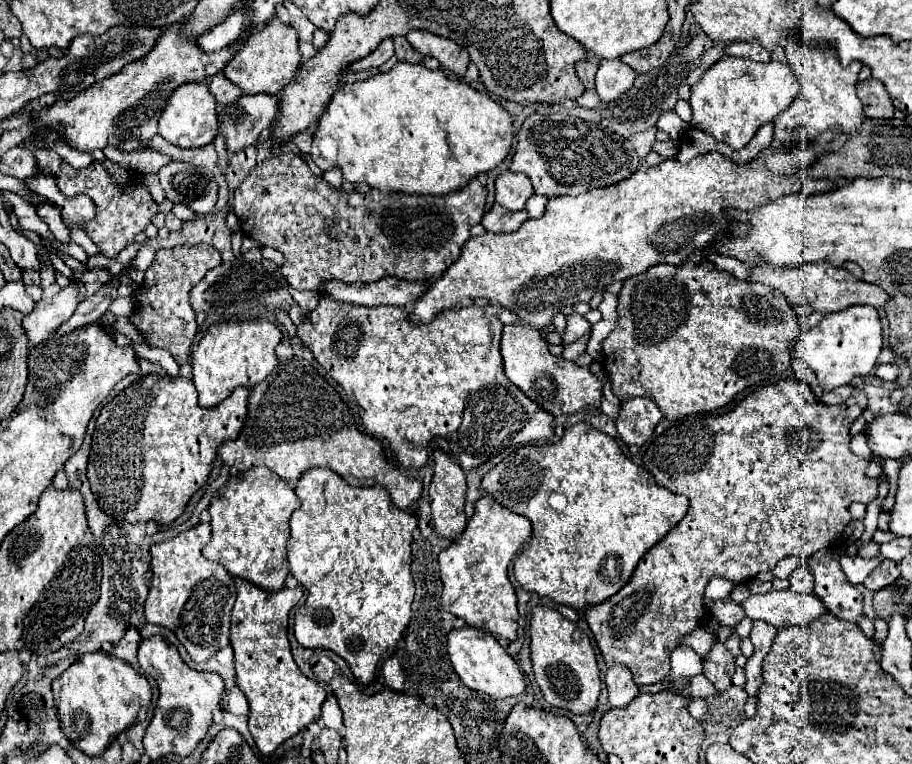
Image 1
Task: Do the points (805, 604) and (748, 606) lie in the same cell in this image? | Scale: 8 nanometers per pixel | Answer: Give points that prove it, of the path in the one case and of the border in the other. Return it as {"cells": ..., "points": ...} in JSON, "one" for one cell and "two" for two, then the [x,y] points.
{"cells":"one","points":[[801,606],[793,603]]}

